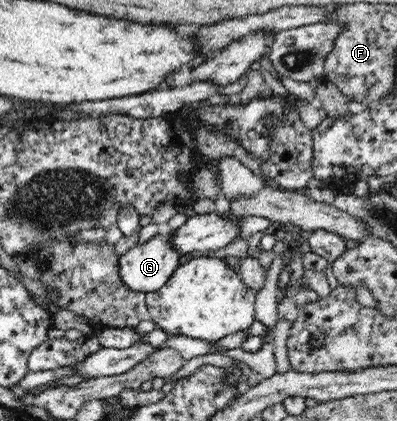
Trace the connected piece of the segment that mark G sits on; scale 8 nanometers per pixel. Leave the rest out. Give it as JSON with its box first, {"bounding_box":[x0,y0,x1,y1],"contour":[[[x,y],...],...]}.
{"bounding_box":[118,234,181,292],"contour":[[[157,234],[118,259],[118,274],[133,292],[158,291],[175,273],[181,255],[171,249],[168,235]]]}

